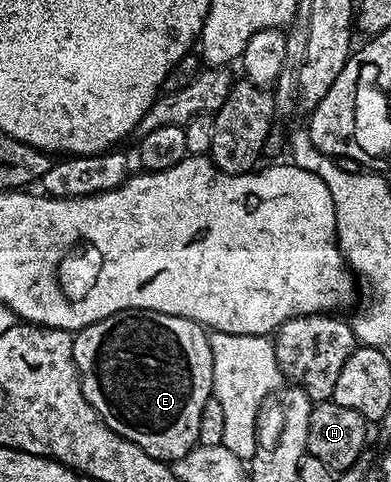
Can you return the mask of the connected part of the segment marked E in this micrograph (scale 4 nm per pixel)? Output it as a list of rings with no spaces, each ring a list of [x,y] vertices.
[[[118,311],[116,315],[105,317],[85,329],[74,332],[73,357],[79,370],[79,380],[81,389],[85,393],[85,401],[89,401],[89,405],[93,405],[93,409],[97,409],[97,413],[103,418],[105,425],[109,425],[109,429],[113,429],[113,433],[117,433],[122,439],[133,441],[141,449],[145,449],[145,453],[149,453],[149,457],[164,461],[174,461],[185,457],[185,453],[193,450],[199,442],[201,411],[205,409],[205,401],[213,398],[213,353],[209,349],[207,336],[208,332],[203,326],[194,323],[192,319],[156,311]]]

